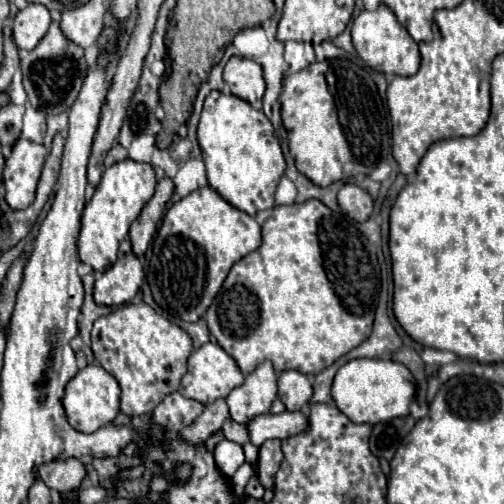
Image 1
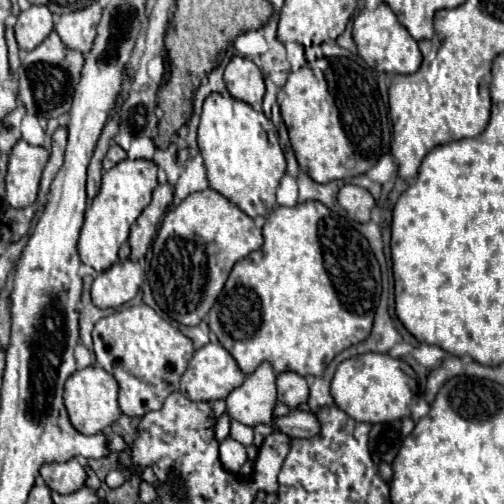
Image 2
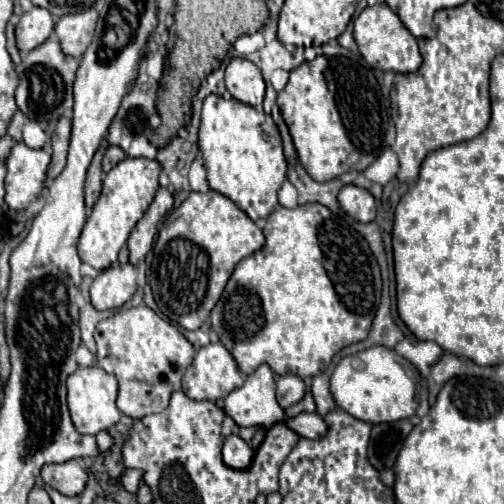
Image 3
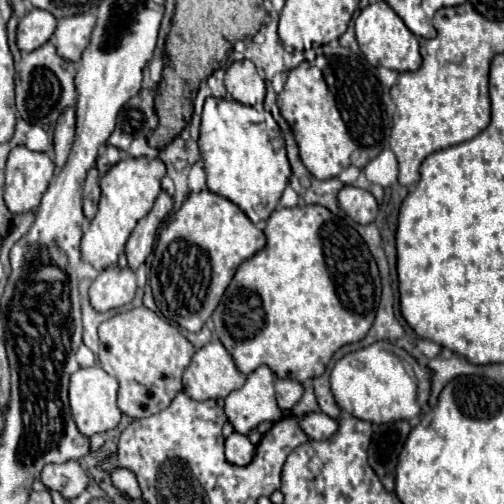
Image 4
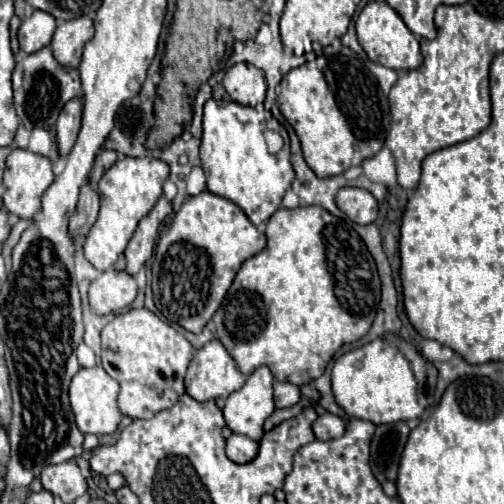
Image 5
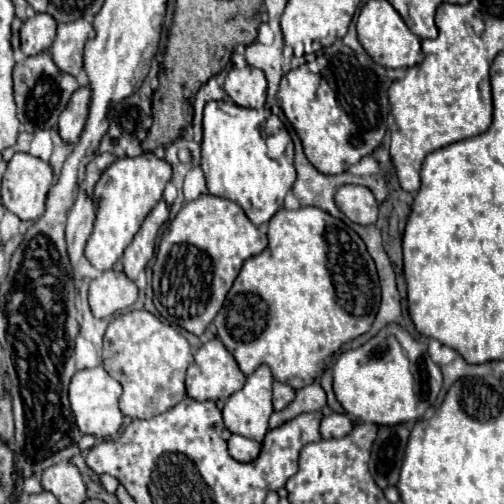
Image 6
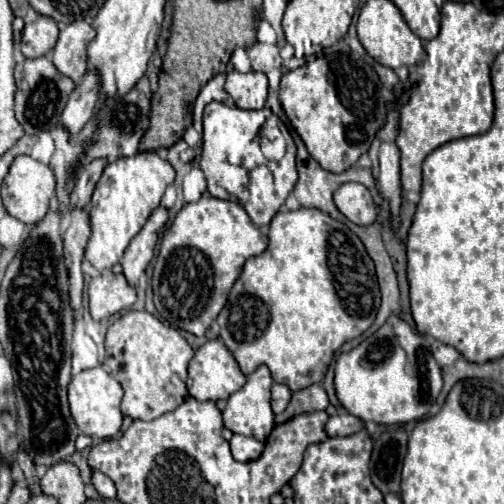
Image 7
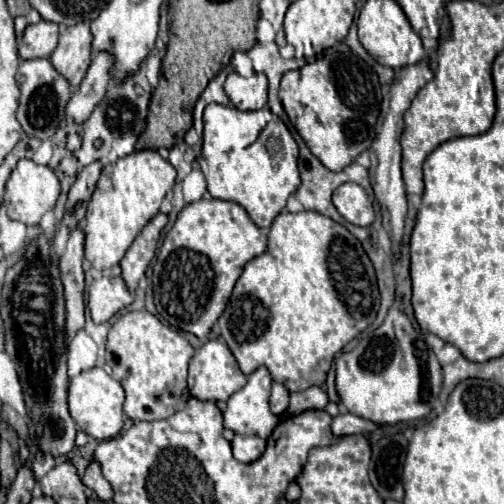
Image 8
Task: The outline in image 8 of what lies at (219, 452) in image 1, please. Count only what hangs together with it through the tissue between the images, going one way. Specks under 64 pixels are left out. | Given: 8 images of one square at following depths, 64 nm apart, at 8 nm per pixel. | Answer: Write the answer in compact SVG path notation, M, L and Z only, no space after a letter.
M236 434L230 444L232 444L234 458L238 462L244 462L244 464L258 460L262 456L264 448L266 448L266 442L260 440L258 436L240 436L240 434Z

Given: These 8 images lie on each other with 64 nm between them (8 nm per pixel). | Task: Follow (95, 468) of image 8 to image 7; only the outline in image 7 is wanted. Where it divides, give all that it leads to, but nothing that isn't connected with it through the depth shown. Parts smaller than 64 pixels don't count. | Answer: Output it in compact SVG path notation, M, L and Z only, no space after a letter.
M94 472L92 482L94 482L96 490L98 490L104 498L116 498L116 486L114 486L114 482L112 482L108 476L104 476L102 472Z

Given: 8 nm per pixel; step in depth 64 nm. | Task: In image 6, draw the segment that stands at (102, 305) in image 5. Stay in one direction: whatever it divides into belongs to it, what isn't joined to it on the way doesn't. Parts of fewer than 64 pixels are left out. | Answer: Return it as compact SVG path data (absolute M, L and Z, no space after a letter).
M106 270L90 282L90 308L96 318L108 318L118 310L130 308L136 298L138 288L124 272Z

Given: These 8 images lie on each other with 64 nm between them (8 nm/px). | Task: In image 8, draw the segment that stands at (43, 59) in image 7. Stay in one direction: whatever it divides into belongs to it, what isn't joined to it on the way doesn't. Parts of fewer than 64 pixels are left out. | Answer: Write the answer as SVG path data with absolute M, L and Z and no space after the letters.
M36 58L36 60L20 62L18 72L16 72L16 82L20 88L16 118L22 124L22 130L28 136L34 136L40 140L52 138L52 134L64 120L64 106L72 94L68 80L56 72L56 68L52 66L52 62L48 58Z

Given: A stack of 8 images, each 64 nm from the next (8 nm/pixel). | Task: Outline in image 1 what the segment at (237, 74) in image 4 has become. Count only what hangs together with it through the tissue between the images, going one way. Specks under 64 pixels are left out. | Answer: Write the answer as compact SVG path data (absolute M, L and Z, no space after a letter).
M232 56L224 68L224 80L234 96L240 96L242 100L250 102L254 108L262 108L262 96L266 84L262 78L260 64L256 64L250 58Z

